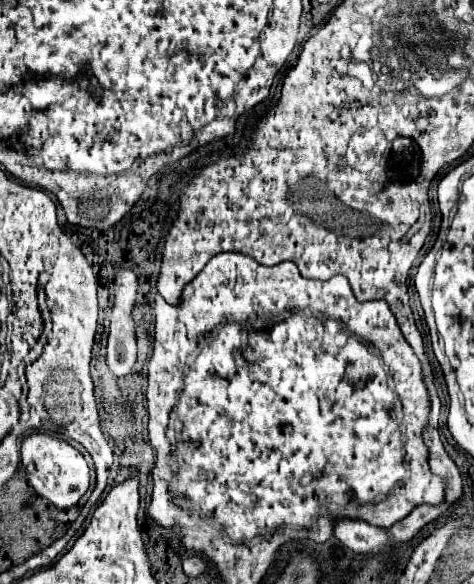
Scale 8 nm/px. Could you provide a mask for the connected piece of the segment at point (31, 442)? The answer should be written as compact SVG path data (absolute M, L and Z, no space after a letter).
M49 433L27 435L21 443L21 465L27 471L29 485L43 497L47 497L55 507L69 509L77 505L81 495L89 489L89 465L83 455L69 445L65 439L53 437Z

